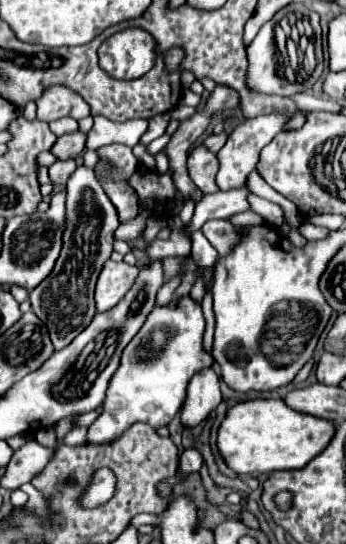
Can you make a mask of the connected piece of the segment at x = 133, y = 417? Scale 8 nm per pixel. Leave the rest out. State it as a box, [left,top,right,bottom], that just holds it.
[85,295,213,445]

